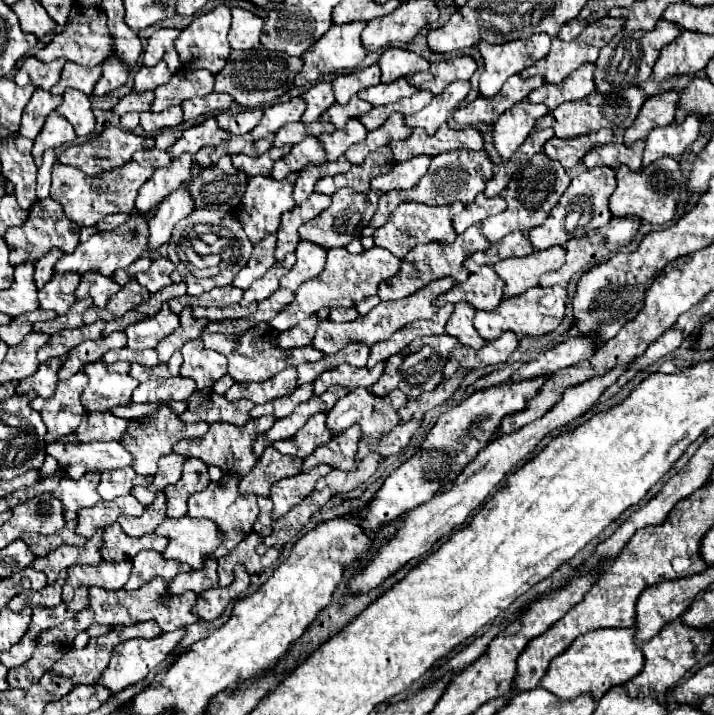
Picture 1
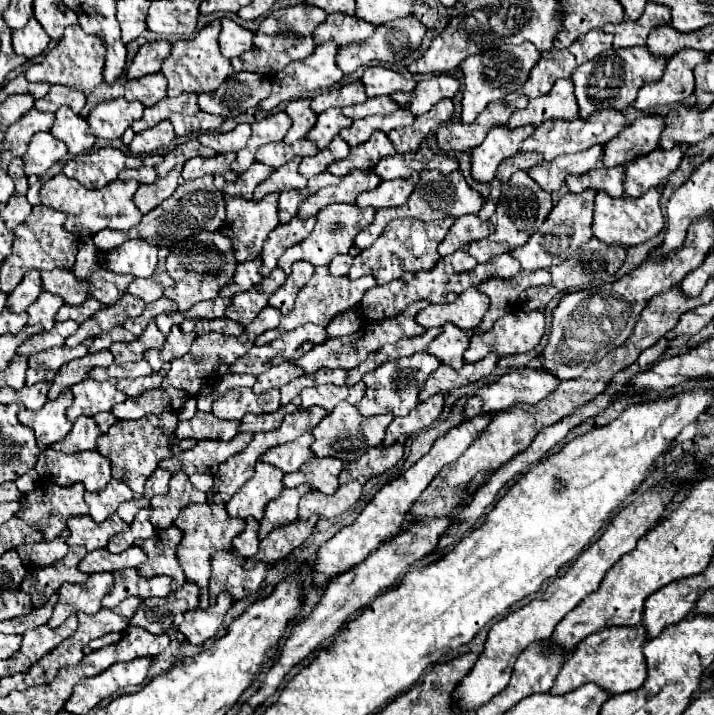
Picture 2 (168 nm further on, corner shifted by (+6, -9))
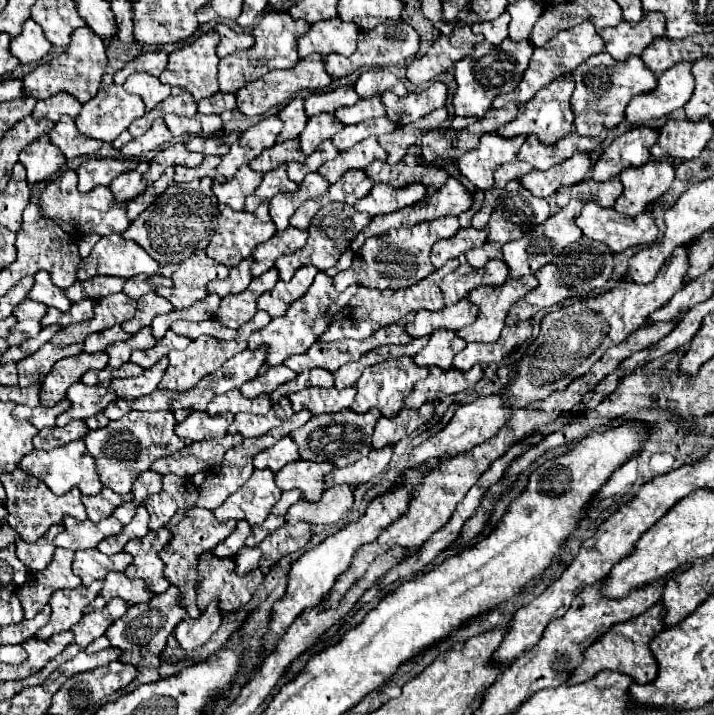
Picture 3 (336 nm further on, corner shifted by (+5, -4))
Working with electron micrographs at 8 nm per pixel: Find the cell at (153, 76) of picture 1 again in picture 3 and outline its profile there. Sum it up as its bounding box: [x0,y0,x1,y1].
[125,73,171,111]

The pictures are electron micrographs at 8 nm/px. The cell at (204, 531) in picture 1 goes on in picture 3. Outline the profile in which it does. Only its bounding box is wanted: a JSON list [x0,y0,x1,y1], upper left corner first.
[125,527,171,593]

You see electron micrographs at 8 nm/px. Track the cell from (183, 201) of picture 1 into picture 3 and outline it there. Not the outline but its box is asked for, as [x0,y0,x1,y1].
[77,235,159,281]

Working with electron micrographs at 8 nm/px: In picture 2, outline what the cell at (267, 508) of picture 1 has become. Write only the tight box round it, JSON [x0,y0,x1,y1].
[230,520,258,558]

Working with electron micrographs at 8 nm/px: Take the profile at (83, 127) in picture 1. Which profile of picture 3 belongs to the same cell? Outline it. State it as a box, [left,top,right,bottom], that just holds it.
[49,117,103,159]

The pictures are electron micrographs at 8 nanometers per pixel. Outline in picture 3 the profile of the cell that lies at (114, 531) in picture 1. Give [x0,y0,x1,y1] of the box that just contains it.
[73,549,131,585]

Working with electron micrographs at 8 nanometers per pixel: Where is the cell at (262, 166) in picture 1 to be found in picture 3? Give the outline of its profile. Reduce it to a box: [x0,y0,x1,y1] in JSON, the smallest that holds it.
[213,165,263,211]

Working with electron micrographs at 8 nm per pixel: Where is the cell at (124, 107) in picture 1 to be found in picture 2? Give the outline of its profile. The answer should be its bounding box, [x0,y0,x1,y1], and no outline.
[88,98,144,140]

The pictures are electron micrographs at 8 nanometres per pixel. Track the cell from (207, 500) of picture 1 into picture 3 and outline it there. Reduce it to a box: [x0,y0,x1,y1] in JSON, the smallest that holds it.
[159,507,235,619]

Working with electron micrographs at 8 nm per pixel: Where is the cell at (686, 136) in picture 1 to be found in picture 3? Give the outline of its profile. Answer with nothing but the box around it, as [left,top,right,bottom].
[615,159,675,215]

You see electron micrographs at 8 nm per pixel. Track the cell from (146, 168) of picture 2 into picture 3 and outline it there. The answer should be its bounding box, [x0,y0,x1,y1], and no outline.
[109,171,147,201]

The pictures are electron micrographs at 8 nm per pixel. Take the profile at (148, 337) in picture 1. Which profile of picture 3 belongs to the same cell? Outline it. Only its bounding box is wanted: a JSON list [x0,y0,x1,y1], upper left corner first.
[107,341,131,367]

